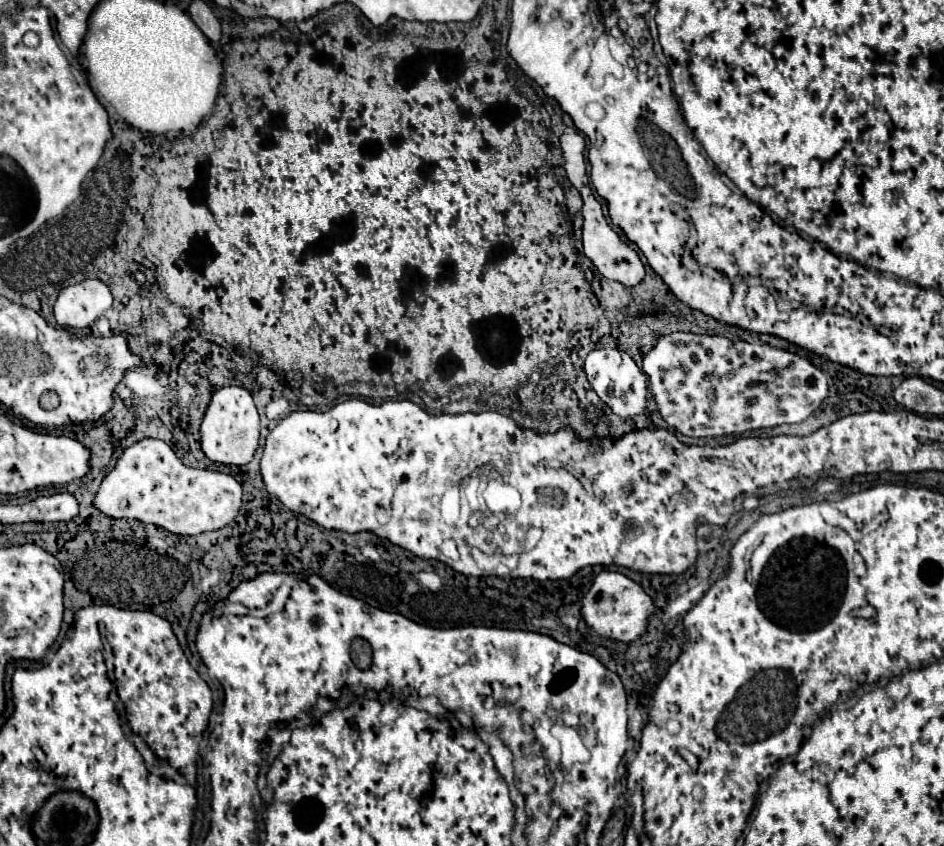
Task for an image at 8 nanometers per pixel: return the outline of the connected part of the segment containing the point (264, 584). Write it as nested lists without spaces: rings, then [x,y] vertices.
[[[259,574],[257,578],[253,580],[247,580],[247,582],[241,582],[231,594],[229,594],[229,602],[235,604],[243,604],[247,606],[249,610],[263,610],[271,598],[273,598],[273,592],[277,592],[277,588],[285,582],[289,574]]]

